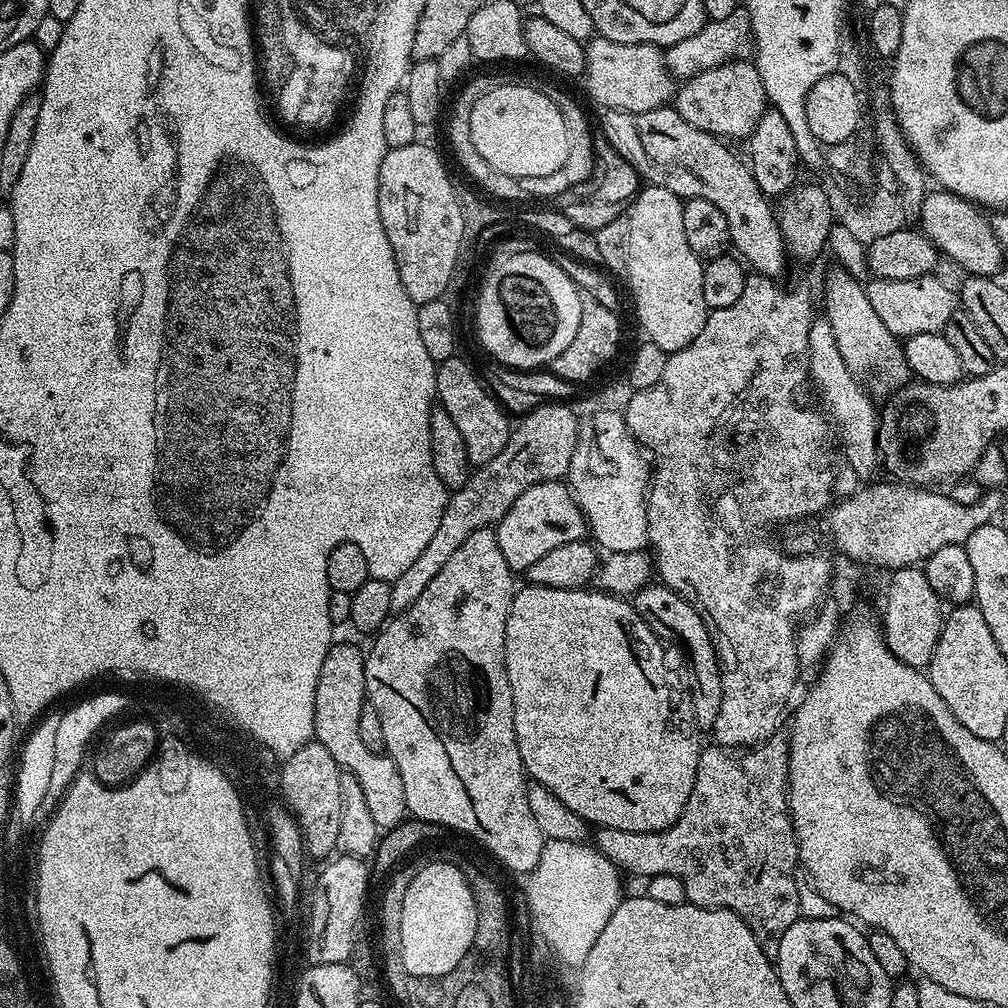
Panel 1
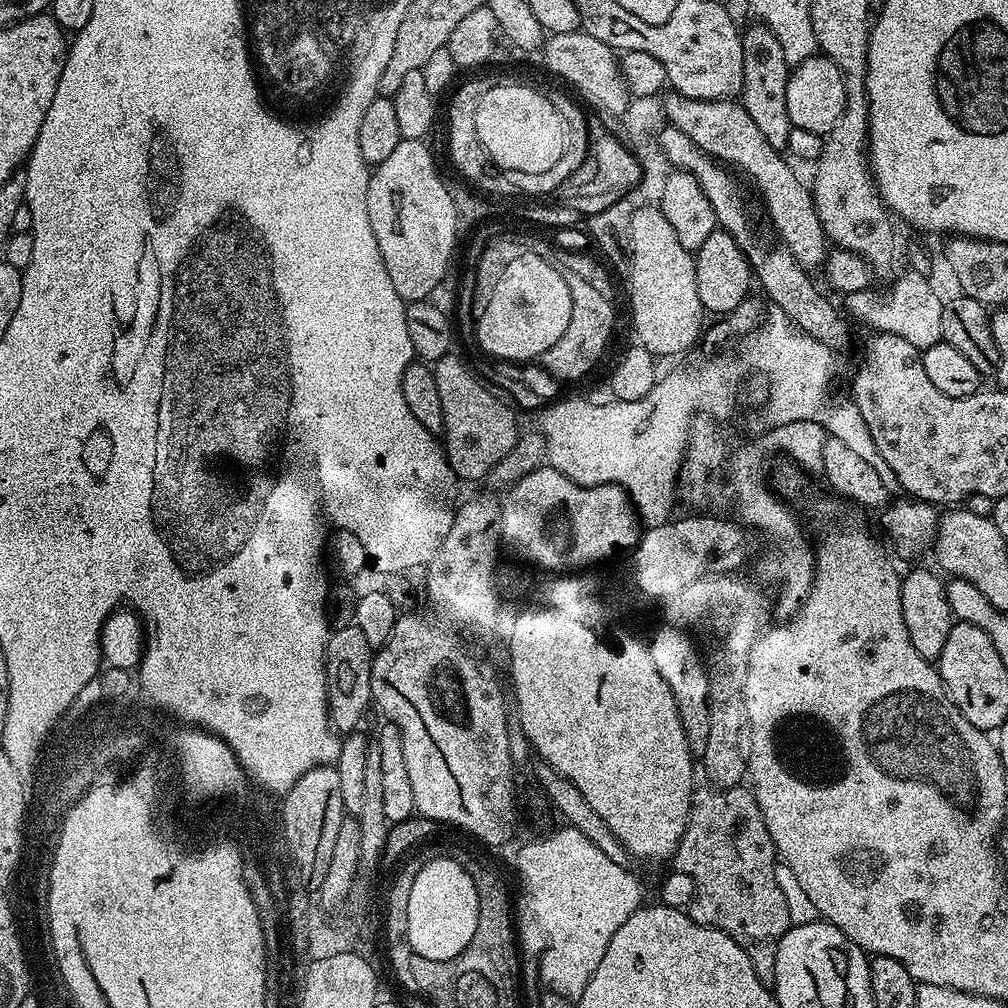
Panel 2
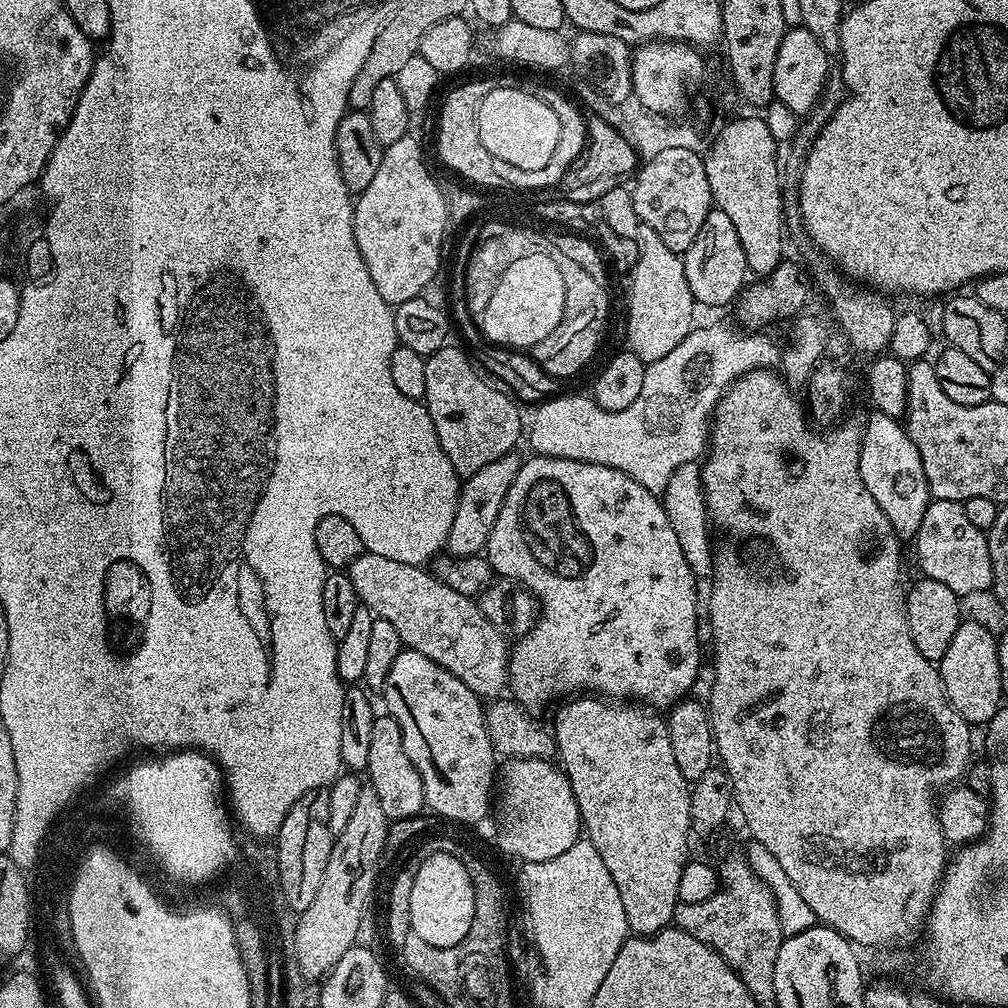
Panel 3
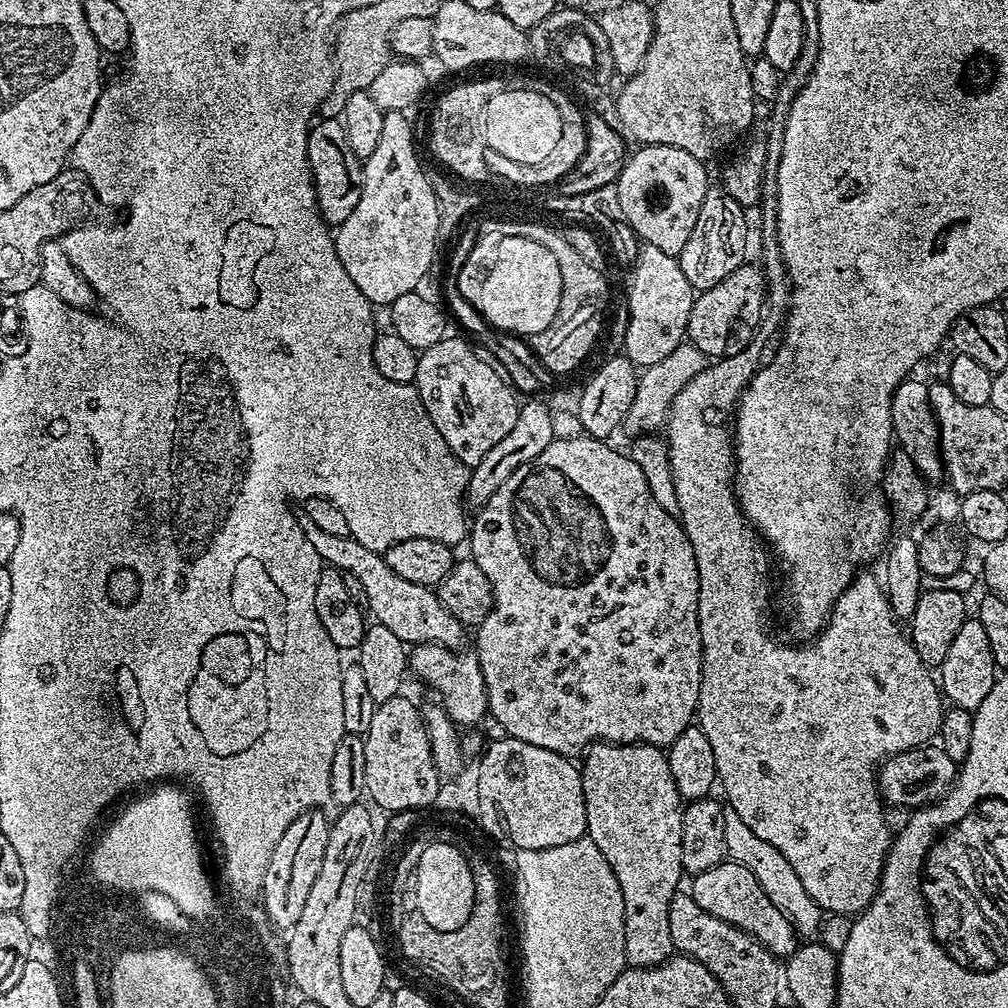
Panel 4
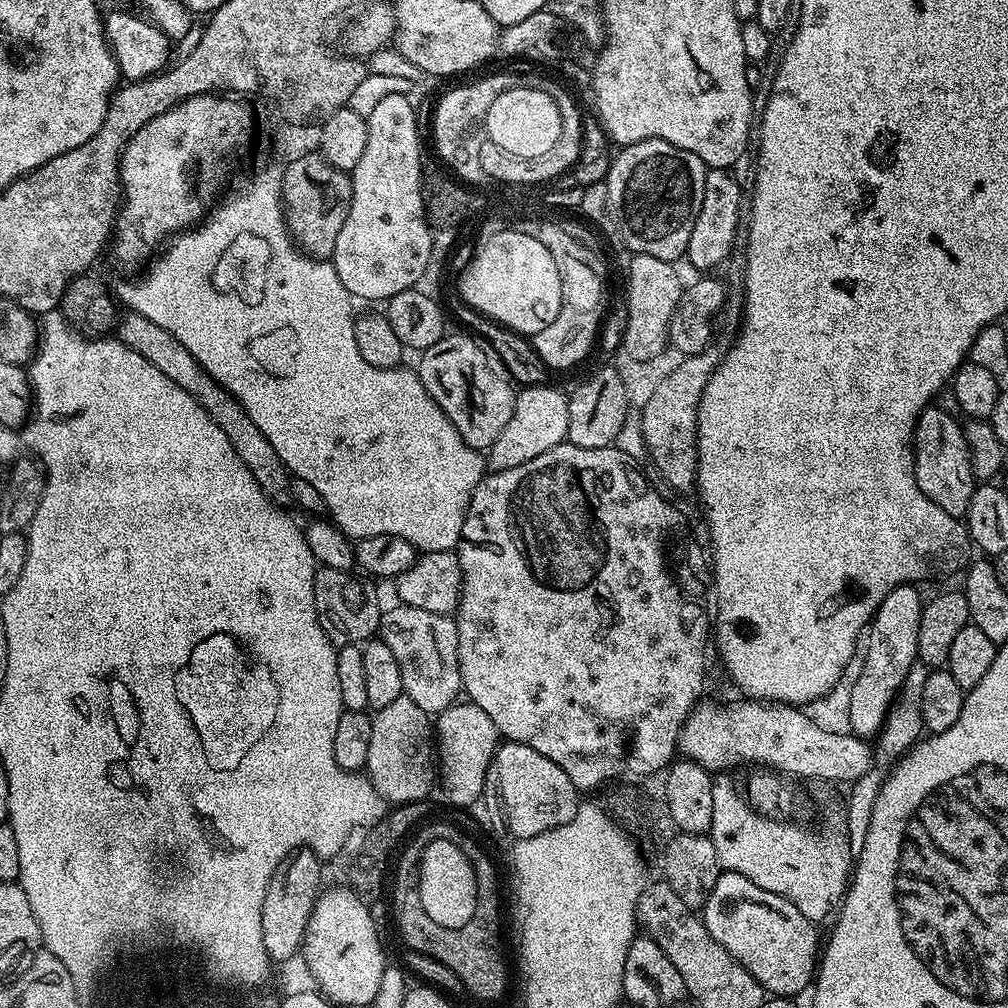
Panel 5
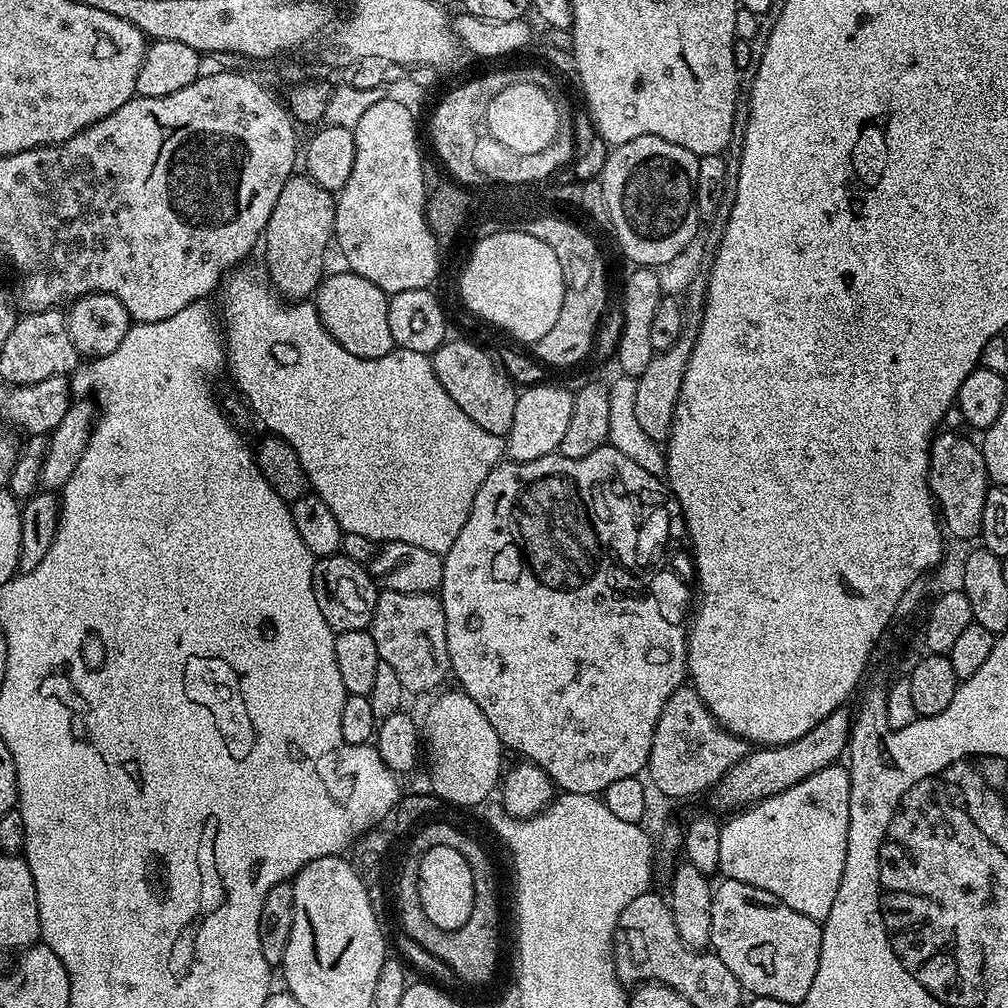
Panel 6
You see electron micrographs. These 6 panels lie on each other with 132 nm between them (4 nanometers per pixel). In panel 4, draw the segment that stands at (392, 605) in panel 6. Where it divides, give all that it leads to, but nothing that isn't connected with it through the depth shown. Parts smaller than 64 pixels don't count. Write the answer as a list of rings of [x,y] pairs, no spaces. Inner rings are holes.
[[[418,644],[410,652],[410,672],[440,695],[439,707],[457,724],[476,724],[489,715],[486,682],[475,651],[447,648],[440,644]]]

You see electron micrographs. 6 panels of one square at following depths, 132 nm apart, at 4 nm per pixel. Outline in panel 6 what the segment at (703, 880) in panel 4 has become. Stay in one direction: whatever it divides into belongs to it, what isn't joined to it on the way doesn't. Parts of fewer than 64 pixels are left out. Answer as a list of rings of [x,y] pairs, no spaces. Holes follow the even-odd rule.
[[[727,878],[719,882],[721,884],[717,883],[712,893],[711,951],[726,962],[730,974],[738,978],[745,993],[752,992],[748,994],[753,997],[778,998],[778,1002],[786,1002],[790,1006],[803,1005],[806,994],[810,994],[814,974],[818,974],[818,958],[822,954],[821,925],[806,918],[806,914],[798,914],[798,910],[790,910],[786,902],[774,898],[774,894],[766,894],[766,890],[758,890],[758,886]]]

